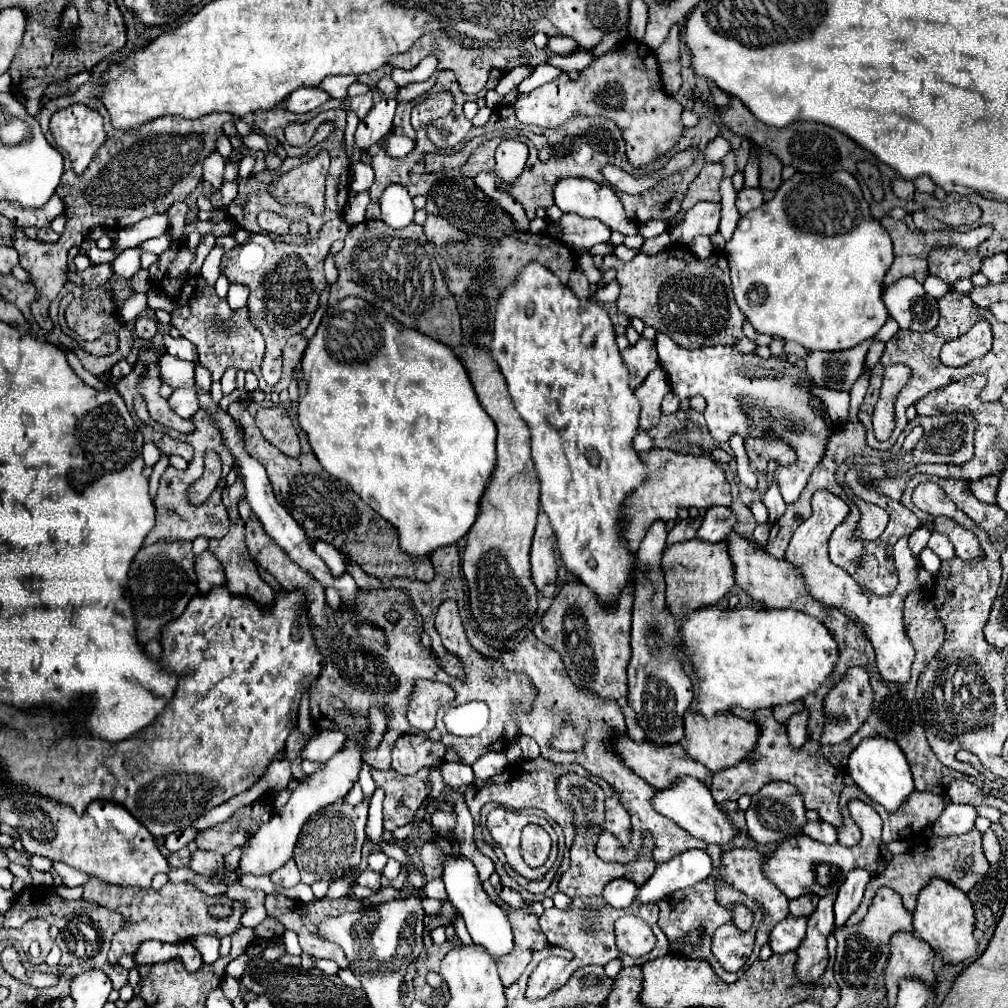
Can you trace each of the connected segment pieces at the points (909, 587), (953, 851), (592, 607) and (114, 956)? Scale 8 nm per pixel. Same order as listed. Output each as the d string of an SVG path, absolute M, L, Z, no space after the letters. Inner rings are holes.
M816 491L812 497L812 515L796 529L790 549L786 551L786 561L798 565L804 573L808 591L814 599L822 601L824 605L830 605L834 609L840 609L846 613L854 623L858 623L868 639L872 639L874 651L876 651L876 663L878 671L886 681L894 683L906 683L910 679L910 667L914 663L914 647L906 635L904 629L904 601L912 591L920 591L918 583L918 557L912 555L908 547L908 537L902 537L894 545L894 563L900 575L898 589L886 597L878 597L874 593L864 591L844 569L836 567L828 557L828 539L832 527L840 525L840 521L848 515L848 505L840 497L836 497L830 491Z
M976 829L970 833L964 833L960 837L948 837L948 839L930 837L924 845L912 847L910 851L906 851L902 855L894 855L892 861L888 863L888 869L882 873L882 877L872 877L868 881L862 903L866 903L866 911L868 911L868 905L870 905L872 897L876 895L876 891L880 887L890 887L902 895L904 907L908 911L914 911L918 893L922 887L928 885L928 881L944 879L944 881L950 881L954 887L962 889L964 893L968 893L986 875L988 867L990 867L990 863L986 861L984 853L982 853L982 837L980 837L980 833L976 833Z
M576 581L564 583L558 595L554 597L546 617L540 619L542 633L538 639L560 653L568 677L576 687L590 691L600 699L614 699L626 717L628 737L632 741L642 743L644 731L638 727L636 713L632 713L626 701L628 693L626 667L630 661L630 619L632 619L632 599L634 599L634 593L630 591L632 585L628 585L628 593L624 593L624 601L620 601L616 609L608 611L580 583Z
M90 879L84 885L84 897L86 901L98 903L102 907L108 907L112 911L118 911L128 921L126 929L116 933L112 939L112 949L108 953L110 965L116 965L122 955L132 955L140 947L140 943L148 939L164 941L164 943L178 943L192 939L196 935L214 935L214 937L226 937L232 935L236 929L240 929L240 917L244 911L244 905L238 901L229 901L226 896L218 895L208 897L202 891L198 891L194 885L188 883L166 883L160 891L142 889L142 887L120 887L120 885L108 885L98 879ZM214 903L230 903L232 915L228 919L214 919L208 913L208 907Z

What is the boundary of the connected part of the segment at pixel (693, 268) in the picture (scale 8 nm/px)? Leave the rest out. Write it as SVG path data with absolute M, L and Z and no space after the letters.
M670 245L662 253L648 257L644 253L638 253L630 263L622 263L616 255L606 255L604 257L604 267L600 269L602 273L606 269L616 269L616 279L620 281L620 297L618 297L618 311L626 313L628 317L640 317L648 327L654 327L660 333L666 333L670 339L674 339L678 345L686 349L698 349L698 347L708 347L708 345L736 345L742 353L752 353L756 345L746 339L742 333L742 311L738 309L730 285L730 275L728 275L728 259L726 253L716 249L710 257L698 259L688 245Z

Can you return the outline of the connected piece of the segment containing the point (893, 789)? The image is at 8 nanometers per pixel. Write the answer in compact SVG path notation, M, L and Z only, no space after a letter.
M882 737L868 739L860 743L856 751L852 751L848 759L848 775L872 801L884 805L884 809L888 809L890 813L898 811L914 791L914 779L902 749L892 741L884 741Z

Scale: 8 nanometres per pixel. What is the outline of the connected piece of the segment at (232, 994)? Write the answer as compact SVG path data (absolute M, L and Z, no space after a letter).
M224 977L222 979L222 983L220 983L220 987L223 990L225 996L230 1000L233 1001L239 995L239 983L234 979L234 977Z

